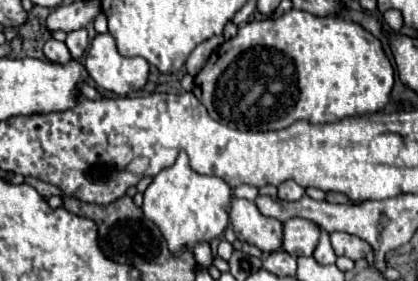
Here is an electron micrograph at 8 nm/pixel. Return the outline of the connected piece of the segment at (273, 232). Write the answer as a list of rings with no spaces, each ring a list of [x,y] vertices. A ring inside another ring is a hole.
[[[231,199],[229,217],[239,241],[251,243],[263,253],[273,253],[281,247],[281,221],[265,217],[253,201]]]

